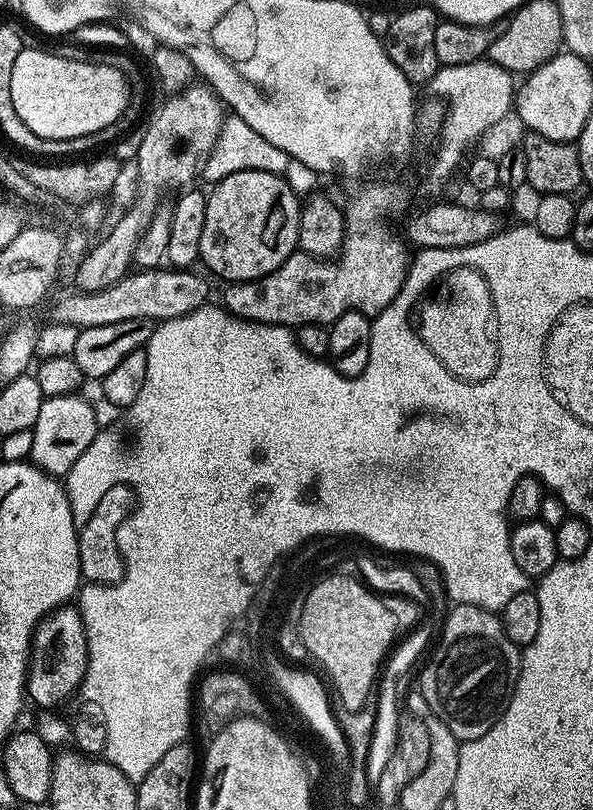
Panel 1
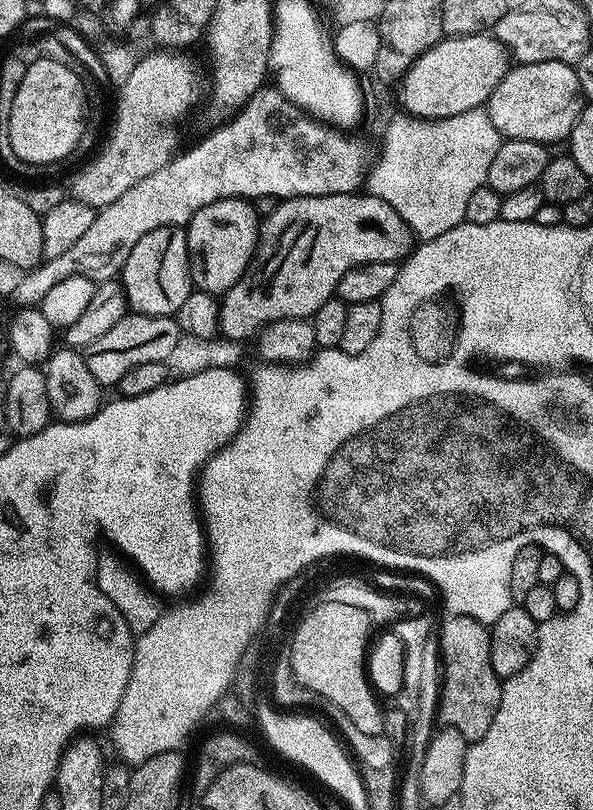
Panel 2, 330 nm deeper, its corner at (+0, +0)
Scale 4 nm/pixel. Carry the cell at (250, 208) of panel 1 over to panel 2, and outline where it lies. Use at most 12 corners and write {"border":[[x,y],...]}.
{"border":[[239,197],[186,225],[199,291],[223,294],[256,253],[261,221]]}

